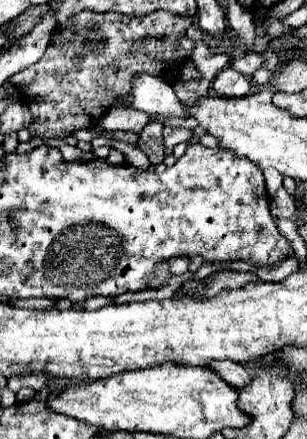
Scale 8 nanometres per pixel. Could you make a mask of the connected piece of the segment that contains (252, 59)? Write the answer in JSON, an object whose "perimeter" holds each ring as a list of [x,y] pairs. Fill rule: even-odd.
{"perimeter":[[[255,52],[232,60],[233,68],[247,76],[252,76],[259,69],[261,62],[261,55]]]}

